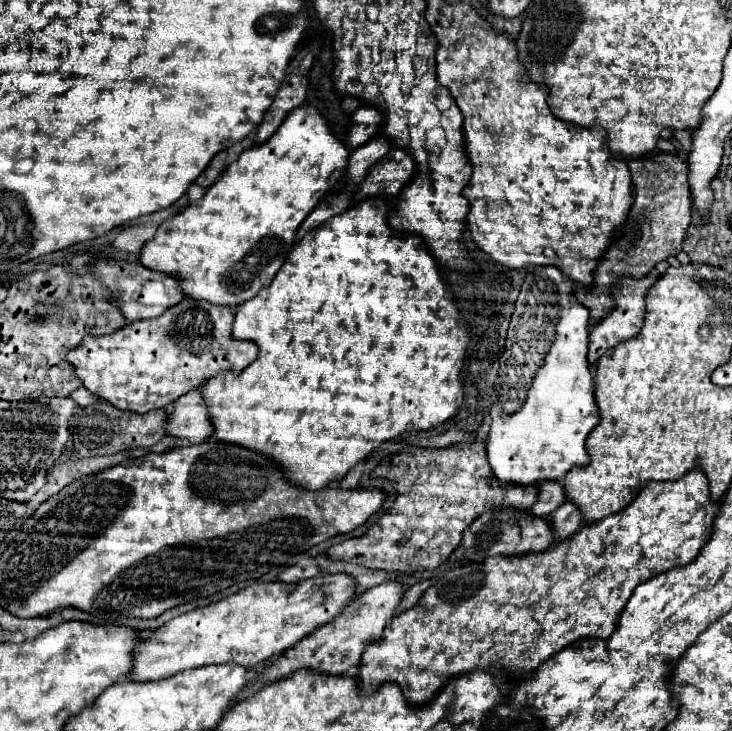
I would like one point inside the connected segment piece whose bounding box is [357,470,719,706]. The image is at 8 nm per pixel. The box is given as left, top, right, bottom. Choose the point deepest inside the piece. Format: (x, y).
(511, 614)

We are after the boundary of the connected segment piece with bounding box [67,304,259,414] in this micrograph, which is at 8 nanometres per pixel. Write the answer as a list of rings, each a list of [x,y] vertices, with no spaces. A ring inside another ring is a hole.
[[[211,304],[211,320],[219,320],[219,324],[215,324],[215,344],[209,344],[203,352],[183,352],[183,348],[171,340],[175,312],[167,310],[159,318],[129,322],[113,334],[83,338],[83,342],[67,354],[67,362],[73,366],[75,376],[79,376],[83,386],[111,406],[137,414],[159,410],[173,404],[179,396],[199,388],[199,384],[219,372],[231,370],[239,374],[255,360],[259,352],[255,344],[231,340],[233,314],[227,306]]]

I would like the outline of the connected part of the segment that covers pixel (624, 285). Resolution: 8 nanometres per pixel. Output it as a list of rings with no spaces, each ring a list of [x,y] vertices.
[[[651,270],[645,278],[633,280],[633,278],[621,278],[617,282],[617,286],[613,288],[613,300],[615,300],[615,308],[605,316],[605,320],[601,320],[599,324],[595,324],[595,328],[589,334],[589,352],[587,352],[587,360],[589,364],[595,364],[599,360],[599,356],[603,356],[609,348],[613,348],[619,342],[629,340],[631,336],[639,334],[643,320],[645,320],[645,296],[649,292],[649,288],[657,282],[657,272]]]

